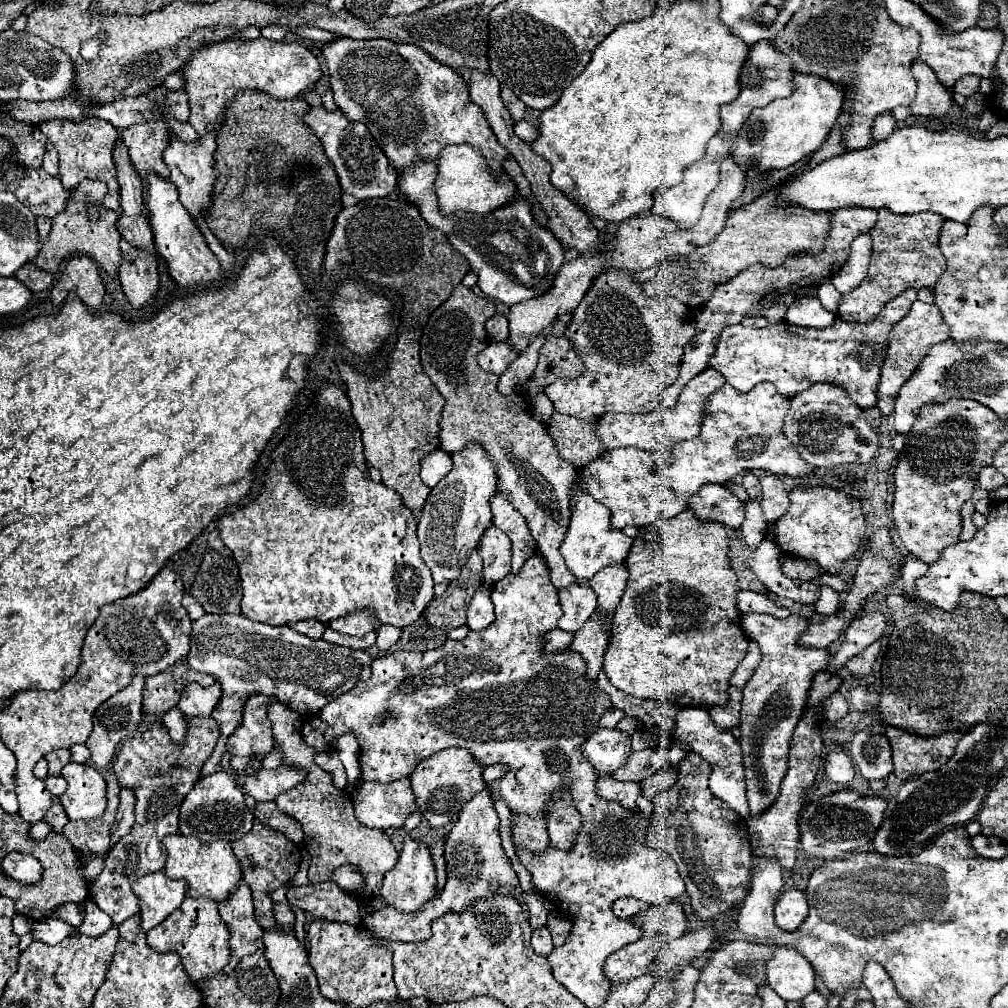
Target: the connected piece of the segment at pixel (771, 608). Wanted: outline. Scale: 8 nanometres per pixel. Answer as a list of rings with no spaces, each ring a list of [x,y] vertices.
[[[739,590],[737,592],[737,610],[747,612],[759,612],[759,614],[771,614],[775,618],[787,618],[791,612],[785,606],[777,606],[767,594],[751,592],[751,590]]]

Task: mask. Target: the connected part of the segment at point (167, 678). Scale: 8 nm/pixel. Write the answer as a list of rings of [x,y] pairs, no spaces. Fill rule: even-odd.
[[[177,664],[147,678],[147,684],[143,690],[143,698],[145,698],[143,712],[151,720],[159,720],[161,714],[165,714],[167,710],[173,708],[173,704],[179,700],[181,690],[191,682],[208,687],[215,683],[215,679],[211,675],[195,672],[189,666],[181,668]],[[153,714],[157,714],[157,716],[153,716]]]

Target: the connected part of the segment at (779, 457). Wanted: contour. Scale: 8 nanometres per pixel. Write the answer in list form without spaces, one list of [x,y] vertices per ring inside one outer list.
[[[769,382],[757,384],[747,394],[737,392],[731,384],[723,384],[719,390],[709,394],[699,434],[691,440],[669,446],[673,458],[665,470],[665,478],[669,480],[673,492],[679,498],[691,498],[705,484],[723,484],[753,468],[791,478],[811,476],[815,466],[807,464],[783,434],[783,420],[789,406],[791,400],[781,396]]]

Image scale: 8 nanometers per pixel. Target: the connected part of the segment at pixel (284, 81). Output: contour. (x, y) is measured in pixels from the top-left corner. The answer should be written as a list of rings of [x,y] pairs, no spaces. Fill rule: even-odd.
[[[263,36],[255,40],[227,38],[221,42],[211,42],[195,50],[189,62],[183,64],[181,74],[185,78],[185,94],[189,100],[189,124],[203,132],[207,124],[219,128],[223,122],[223,108],[237,92],[245,88],[263,90],[273,98],[295,98],[303,90],[311,90],[317,80],[321,80],[319,60],[297,42],[271,42]]]

